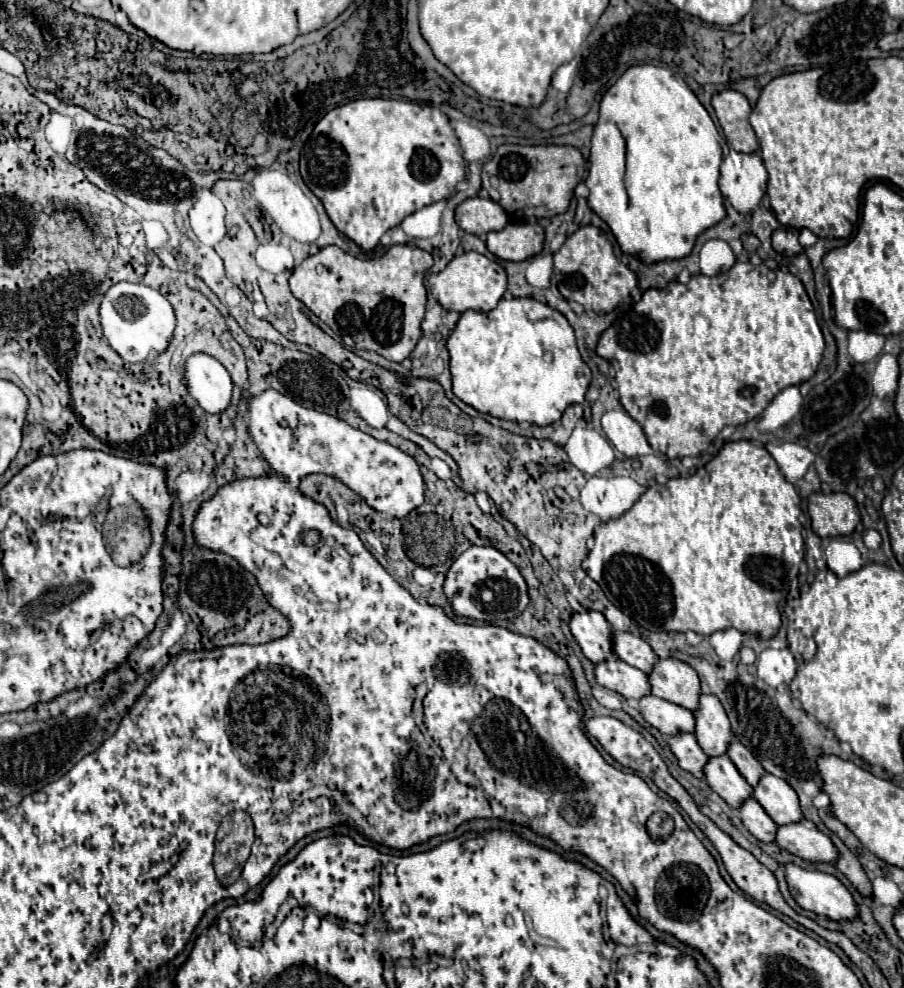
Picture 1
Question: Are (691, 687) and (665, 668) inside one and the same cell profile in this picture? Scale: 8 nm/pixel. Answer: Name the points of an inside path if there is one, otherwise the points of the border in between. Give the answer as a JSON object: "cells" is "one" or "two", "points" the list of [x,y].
{"cells":"one","points":[[681,677]]}

